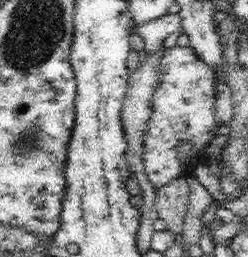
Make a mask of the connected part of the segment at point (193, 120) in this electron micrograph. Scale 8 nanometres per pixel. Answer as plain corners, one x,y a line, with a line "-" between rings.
191,45
174,47
166,50
166,70
162,76
162,85
154,96
154,113
148,122
144,134
144,151
142,154
147,174
156,188
165,186
171,180
182,175
183,168
197,159
197,154
211,141
215,128
214,106
218,86
216,70
195,54

